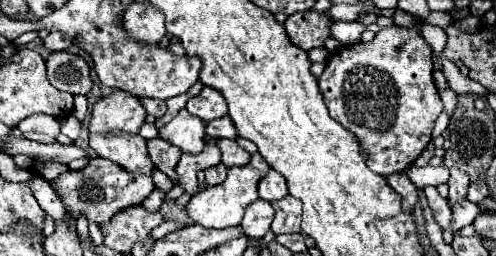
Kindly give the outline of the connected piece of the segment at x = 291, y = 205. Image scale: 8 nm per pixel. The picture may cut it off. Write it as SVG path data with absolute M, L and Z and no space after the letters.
M287 195L273 203L275 219L271 223L271 231L275 235L281 233L299 233L301 231L301 201Z

